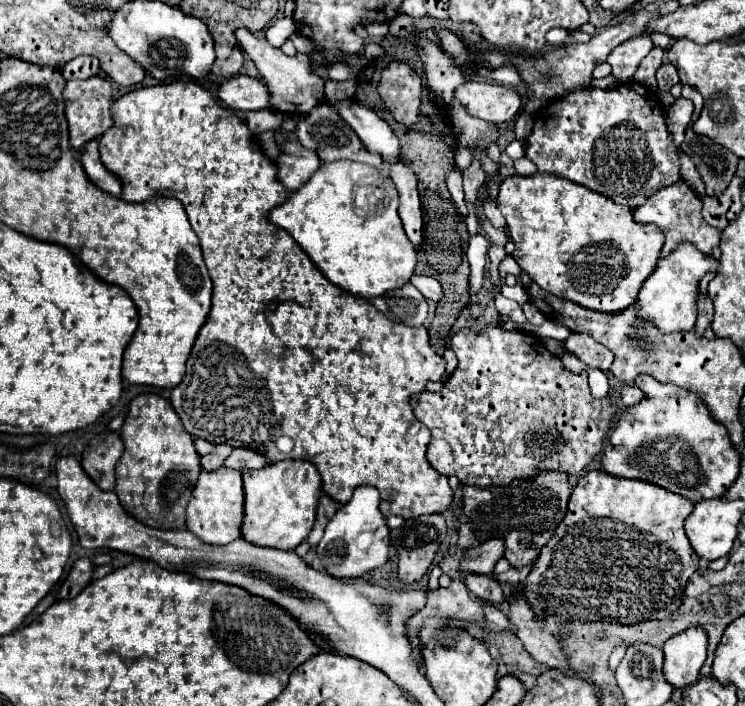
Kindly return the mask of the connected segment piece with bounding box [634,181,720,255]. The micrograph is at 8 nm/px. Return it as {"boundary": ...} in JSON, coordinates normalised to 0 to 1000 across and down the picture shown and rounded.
{"boundary":[[[910,256],[899,265],[878,273],[878,279],[872,279],[872,285],[867,285],[867,290],[859,290],[856,296],[851,296],[851,313],[854,316],[875,316],[883,324],[889,324],[889,330],[894,333],[889,361],[897,361],[915,341],[926,341],[942,358],[953,361],[953,356],[966,344],[966,327],[945,313],[942,285],[937,282],[937,276],[918,256]]]}

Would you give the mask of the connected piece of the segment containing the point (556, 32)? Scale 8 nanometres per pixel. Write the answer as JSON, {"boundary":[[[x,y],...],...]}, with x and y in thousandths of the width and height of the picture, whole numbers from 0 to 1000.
{"boundary":[[[738,41],[733,58],[736,58],[736,67],[749,67],[749,64],[757,64],[760,61],[760,50],[762,44],[757,41]]]}

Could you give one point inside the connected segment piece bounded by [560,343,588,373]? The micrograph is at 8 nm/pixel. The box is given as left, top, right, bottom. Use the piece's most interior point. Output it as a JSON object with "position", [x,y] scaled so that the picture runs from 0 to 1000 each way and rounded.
{"position":[768,516]}

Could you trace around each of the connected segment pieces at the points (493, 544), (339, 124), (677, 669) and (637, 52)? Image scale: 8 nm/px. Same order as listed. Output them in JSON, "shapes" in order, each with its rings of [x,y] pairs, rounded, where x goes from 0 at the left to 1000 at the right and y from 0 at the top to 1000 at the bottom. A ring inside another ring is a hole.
{"shapes":[[[[658,763],[639,778],[628,778],[617,795],[617,806],[626,812],[660,812],[671,789],[677,789],[677,766]]],[[[432,146],[424,154],[419,154],[413,163],[408,163],[400,171],[397,180],[397,194],[400,200],[411,208],[427,217],[427,222],[432,228],[478,228],[478,231],[491,231],[499,237],[510,237],[513,225],[497,214],[491,214],[491,208],[486,205],[483,194],[475,188],[475,183],[470,183],[470,177],[464,177],[464,171],[459,171],[454,154],[448,149]]],[[[926,888],[899,902],[891,911],[891,959],[907,976],[915,976],[937,962],[937,950],[948,936],[950,902],[948,891]]],[[[856,50],[856,52],[848,52],[846,58],[830,64],[830,69],[819,72],[819,78],[813,84],[821,92],[821,106],[835,118],[848,118],[859,86],[872,75],[875,67],[878,67],[878,61],[875,61],[872,50]]]]}

